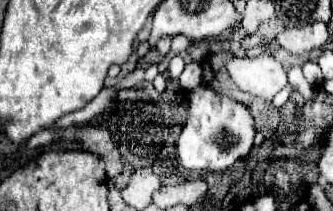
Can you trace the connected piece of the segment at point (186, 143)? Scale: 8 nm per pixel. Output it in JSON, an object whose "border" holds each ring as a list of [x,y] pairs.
{"border":[[[209,85],[189,91],[189,117],[177,139],[177,155],[189,171],[213,171],[213,167],[231,167],[237,159],[247,157],[253,147],[257,129],[249,109],[227,95],[217,93]]]}

